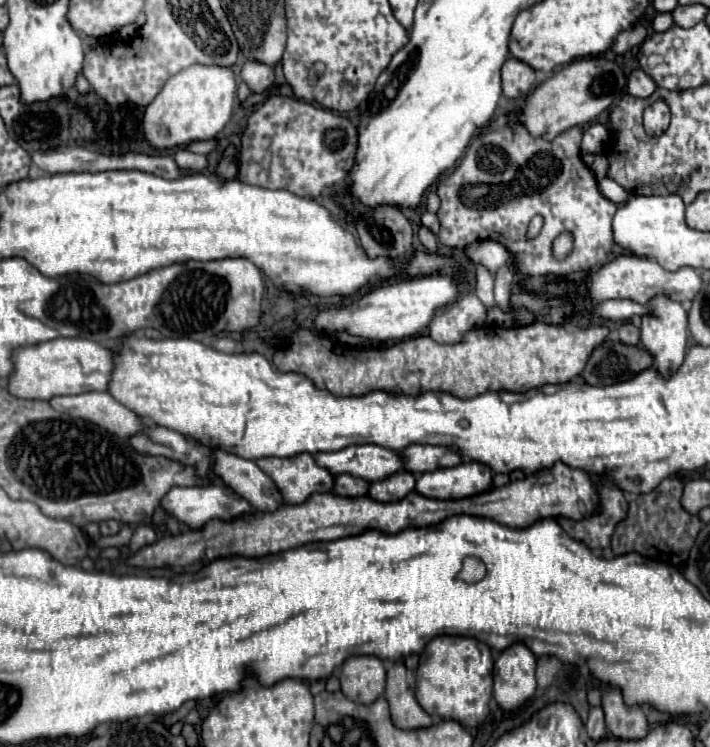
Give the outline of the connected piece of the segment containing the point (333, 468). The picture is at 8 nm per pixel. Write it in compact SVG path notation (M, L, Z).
M378 444L348 446L338 452L318 452L314 460L332 474L352 474L368 482L380 482L404 468L404 458L396 450Z

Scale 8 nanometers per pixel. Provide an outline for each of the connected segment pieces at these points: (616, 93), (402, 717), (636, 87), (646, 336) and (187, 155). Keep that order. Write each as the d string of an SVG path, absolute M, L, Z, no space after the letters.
M580 58L558 70L542 82L526 100L524 124L532 136L554 140L560 132L572 126L584 126L596 120L604 110L614 106L626 94L626 74L614 60Z
M396 662L388 668L386 700L390 704L392 722L398 728L414 730L432 726L432 718L420 708L420 704L414 698L414 678L402 662Z
M634 70L628 76L628 92L636 92L636 96L640 98L648 98L654 94L654 90L656 90L656 82L644 70Z
M656 294L648 304L650 304L650 314L642 316L642 326L640 326L642 338L640 340L642 340L644 348L648 348L648 352L652 352L656 370L664 378L668 378L682 366L682 360L684 360L682 354L686 354L686 342L688 342L686 310L682 308L680 302L674 302L664 294Z
M186 150L176 152L176 164L186 172L202 172L208 168L208 158L204 154L192 154Z

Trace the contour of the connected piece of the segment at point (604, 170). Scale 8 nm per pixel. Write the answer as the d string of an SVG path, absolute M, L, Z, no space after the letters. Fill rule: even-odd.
M596 154L596 160L592 164L592 172L596 172L596 178L602 180L608 174L608 158L604 154Z

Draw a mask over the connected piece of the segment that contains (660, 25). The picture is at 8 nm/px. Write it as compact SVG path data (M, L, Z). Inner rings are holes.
M656 14L656 18L652 20L652 30L654 32L664 32L664 30L668 30L670 26L672 26L674 22L672 22L672 16L670 14Z

